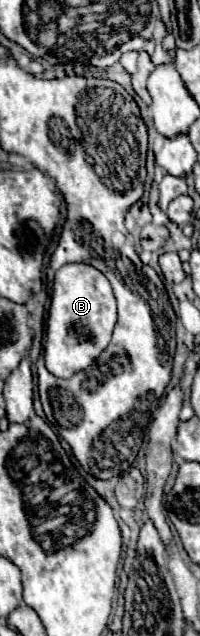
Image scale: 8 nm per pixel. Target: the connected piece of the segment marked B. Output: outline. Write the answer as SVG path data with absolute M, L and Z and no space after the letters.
M88 264L62 266L54 276L52 300L46 320L46 368L58 378L70 378L72 374L86 370L108 346L114 324L116 300L108 278L104 278L100 270Z

